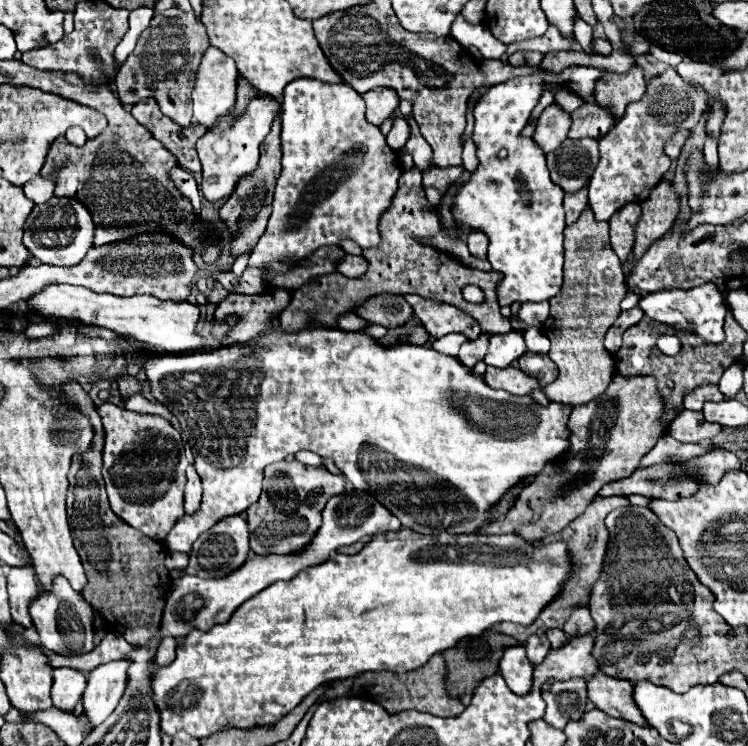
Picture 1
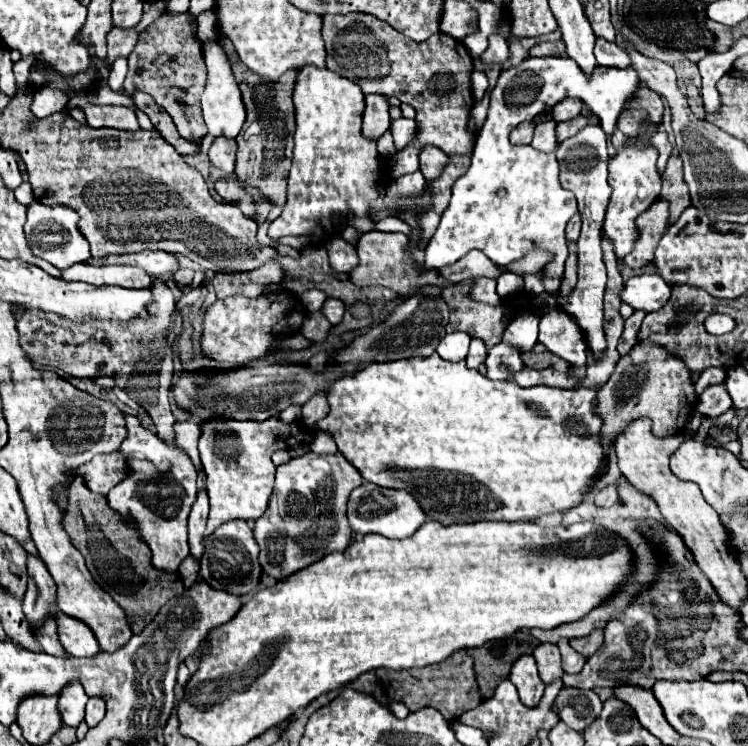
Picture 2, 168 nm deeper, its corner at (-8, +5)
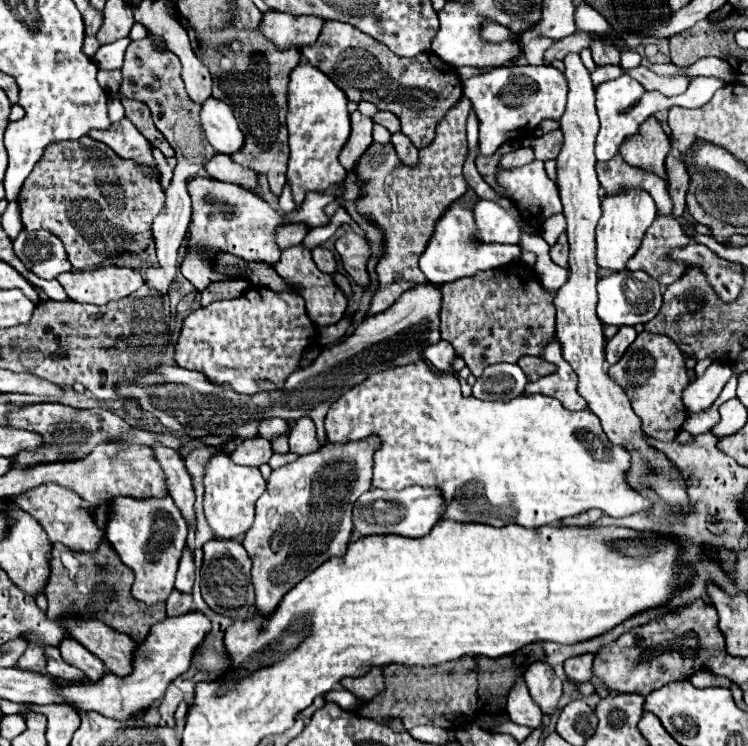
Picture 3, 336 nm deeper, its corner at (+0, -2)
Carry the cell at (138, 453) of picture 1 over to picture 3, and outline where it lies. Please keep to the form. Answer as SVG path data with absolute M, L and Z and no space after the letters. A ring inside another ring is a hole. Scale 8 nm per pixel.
M170 496L146 500L112 500L112 516L106 528L106 538L120 556L122 564L134 572L132 596L148 606L166 602L174 590L174 576L186 544L186 536L188 526Z

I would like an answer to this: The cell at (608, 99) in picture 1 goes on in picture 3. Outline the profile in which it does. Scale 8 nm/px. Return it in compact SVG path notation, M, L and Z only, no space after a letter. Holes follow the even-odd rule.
M648 118L642 126L640 132L628 138L620 154L622 158L636 168L648 170L662 180L666 180L666 168L664 168L664 158L670 152L670 140L668 134L662 130L662 124L656 118Z

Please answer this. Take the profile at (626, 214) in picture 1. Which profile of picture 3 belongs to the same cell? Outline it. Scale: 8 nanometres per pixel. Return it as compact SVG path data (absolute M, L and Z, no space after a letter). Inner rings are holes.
M658 216L648 232L644 234L642 246L628 260L628 270L644 270L652 274L660 284L670 286L676 282L686 270L688 264L680 264L668 256L672 248L684 248L688 244L688 236L680 228L678 220Z

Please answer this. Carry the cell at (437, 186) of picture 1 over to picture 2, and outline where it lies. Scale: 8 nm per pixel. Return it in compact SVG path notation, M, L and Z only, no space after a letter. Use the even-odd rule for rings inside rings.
M426 147L420 153L420 171L424 173L424 177L428 181L436 179L440 175L440 171L444 171L444 165L448 165L448 155L444 155L440 149Z

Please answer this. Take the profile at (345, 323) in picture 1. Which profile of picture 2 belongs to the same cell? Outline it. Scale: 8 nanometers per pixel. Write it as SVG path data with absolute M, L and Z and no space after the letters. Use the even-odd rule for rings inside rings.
M328 297L328 299L324 301L324 305L322 305L322 311L324 311L326 319L328 319L332 325L342 323L342 319L344 319L344 303L342 303L340 299Z

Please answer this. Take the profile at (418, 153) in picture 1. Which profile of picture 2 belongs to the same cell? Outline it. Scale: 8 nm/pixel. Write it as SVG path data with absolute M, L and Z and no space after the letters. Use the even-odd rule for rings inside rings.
M396 119L390 125L390 131L394 135L394 145L396 151L402 151L404 147L408 147L412 141L416 141L416 133L418 133L418 125L416 119Z

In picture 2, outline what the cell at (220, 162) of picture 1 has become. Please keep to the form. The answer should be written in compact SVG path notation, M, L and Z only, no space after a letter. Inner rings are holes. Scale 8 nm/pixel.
M216 137L214 143L208 149L210 163L226 173L234 173L234 163L236 163L236 139L226 139L226 137Z

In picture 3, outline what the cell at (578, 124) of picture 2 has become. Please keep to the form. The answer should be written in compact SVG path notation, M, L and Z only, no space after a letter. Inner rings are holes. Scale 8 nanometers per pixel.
M554 130L554 132L548 132L544 136L538 136L534 140L524 140L522 146L530 146L534 148L534 158L536 160L552 160L558 156L560 148L562 148L562 142L564 142L564 136L560 130Z

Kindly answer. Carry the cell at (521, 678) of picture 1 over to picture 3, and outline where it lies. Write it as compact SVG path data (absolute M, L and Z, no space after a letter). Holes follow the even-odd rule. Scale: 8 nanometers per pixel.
M518 678L516 686L512 688L512 692L508 696L506 712L508 712L510 720L516 722L516 724L524 724L524 726L534 728L534 730L542 726L542 716L544 714L540 712L540 706L530 698L528 688L526 688L522 678Z

